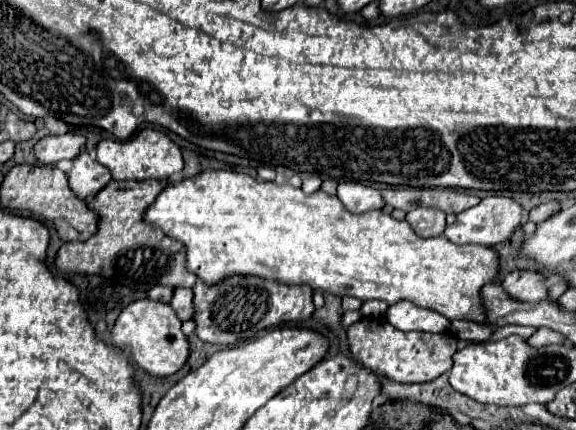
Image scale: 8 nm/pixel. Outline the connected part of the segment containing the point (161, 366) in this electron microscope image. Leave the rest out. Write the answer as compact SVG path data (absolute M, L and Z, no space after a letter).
M151 299L133 301L123 309L113 327L113 343L117 347L131 345L133 363L155 377L169 377L177 373L189 359L189 341L181 331L181 321L171 305L155 303Z

